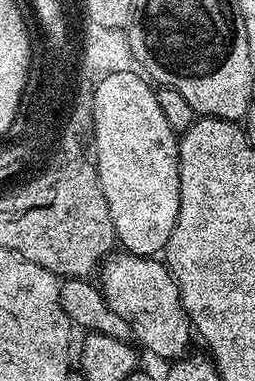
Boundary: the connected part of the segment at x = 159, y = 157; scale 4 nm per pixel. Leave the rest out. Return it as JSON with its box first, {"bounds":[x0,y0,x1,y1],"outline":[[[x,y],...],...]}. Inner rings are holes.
{"bounds":[93,67,179,257],"outline":[[[127,67],[117,70],[98,84],[93,95],[95,169],[101,179],[101,191],[105,191],[105,203],[109,203],[109,219],[113,219],[116,242],[126,252],[138,257],[155,257],[166,250],[169,235],[177,223],[179,143],[176,130],[169,127],[157,104],[155,89],[138,72],[135,73],[130,73]]]}

